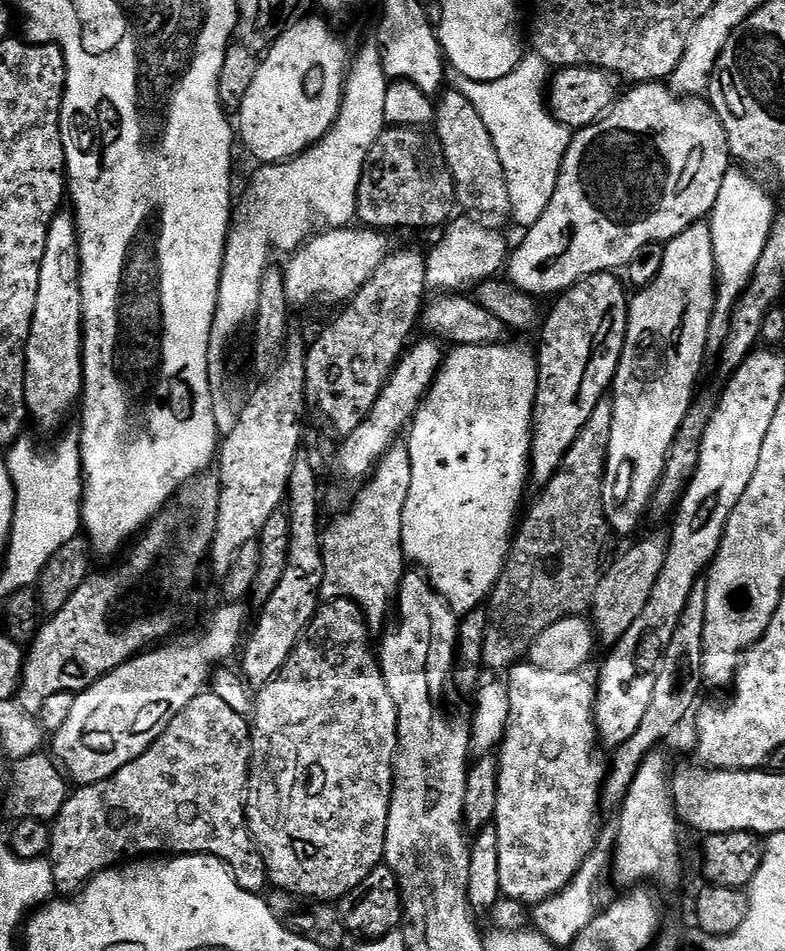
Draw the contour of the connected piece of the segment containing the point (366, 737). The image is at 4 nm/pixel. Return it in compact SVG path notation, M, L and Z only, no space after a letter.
M335 598L329 604L321 603L316 611L312 614L312 619L309 620L302 631L299 633L299 639L295 642L295 648L290 653L288 660L280 668L280 671L268 681L268 684L259 689L254 696L254 707L250 712L250 763L248 765L248 790L244 802L244 815L248 818L248 828L252 832L252 839L255 840L257 848L259 848L264 864L268 868L268 879L273 889L288 892L292 896L299 896L302 900L309 902L339 902L348 892L354 890L356 886L375 867L382 864L384 859L384 843L386 842L386 826L388 825L388 801L392 794L392 777L394 775L394 737L396 735L396 708L392 705L390 694L384 685L384 678L380 675L377 657L374 655L374 648L368 645L368 628L366 617L360 610L359 604L355 604L353 600L347 598Z

